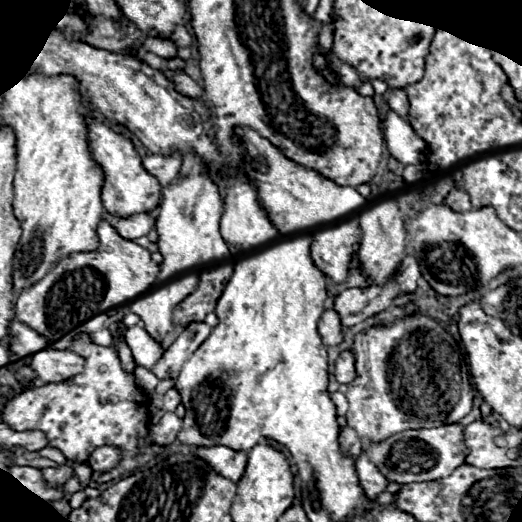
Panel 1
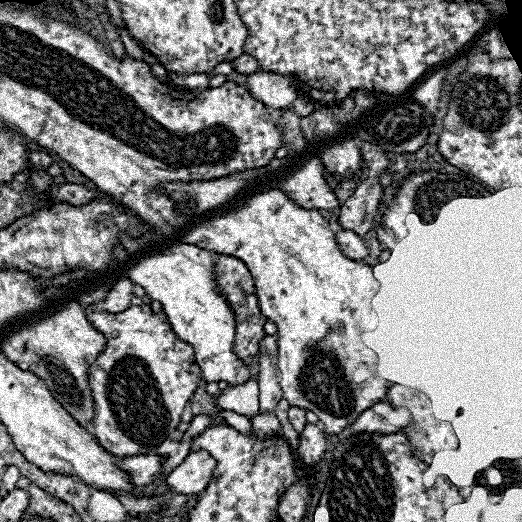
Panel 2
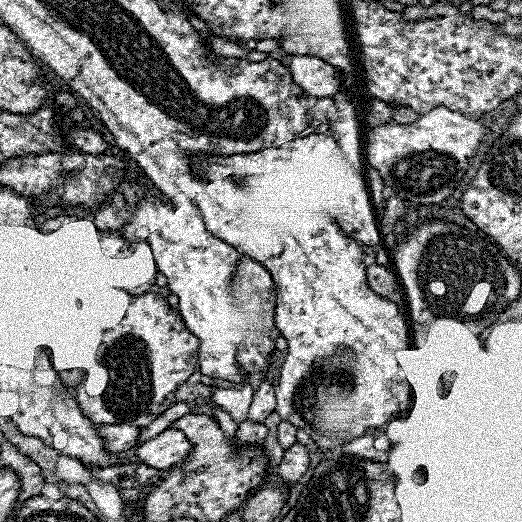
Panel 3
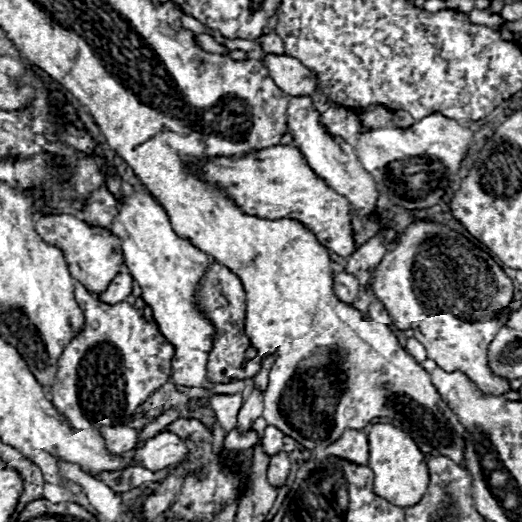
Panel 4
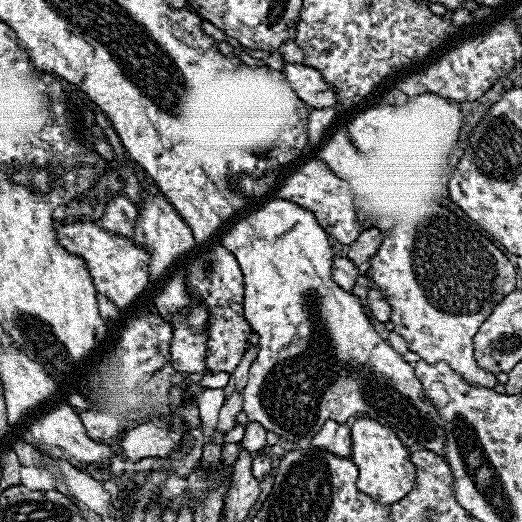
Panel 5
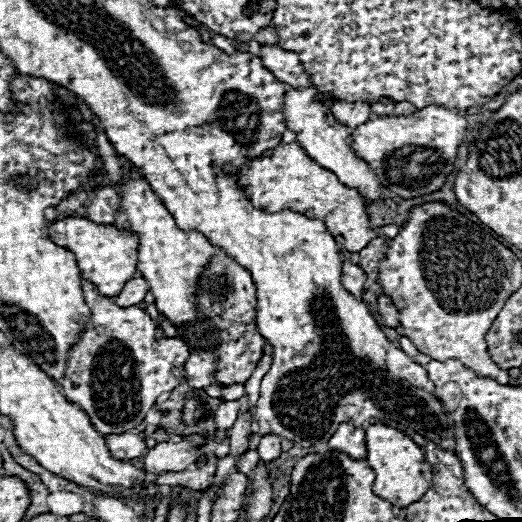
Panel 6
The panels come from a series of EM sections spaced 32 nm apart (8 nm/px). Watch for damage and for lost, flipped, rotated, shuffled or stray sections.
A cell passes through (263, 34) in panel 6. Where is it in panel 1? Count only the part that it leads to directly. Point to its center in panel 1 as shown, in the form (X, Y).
(397, 101)

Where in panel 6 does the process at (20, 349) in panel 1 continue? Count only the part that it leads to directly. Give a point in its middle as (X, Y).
(122, 446)

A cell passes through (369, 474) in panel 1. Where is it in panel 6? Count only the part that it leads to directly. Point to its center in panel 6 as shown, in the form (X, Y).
(449, 278)

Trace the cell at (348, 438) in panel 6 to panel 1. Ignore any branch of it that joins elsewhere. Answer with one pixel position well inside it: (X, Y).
(229, 463)

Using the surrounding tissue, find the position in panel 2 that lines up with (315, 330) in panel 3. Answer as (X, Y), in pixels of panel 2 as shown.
(299, 307)

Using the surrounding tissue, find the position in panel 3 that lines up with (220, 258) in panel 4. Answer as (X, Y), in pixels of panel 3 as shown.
(249, 249)

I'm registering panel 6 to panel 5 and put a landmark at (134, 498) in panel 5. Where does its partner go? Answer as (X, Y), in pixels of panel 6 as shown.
(153, 513)

